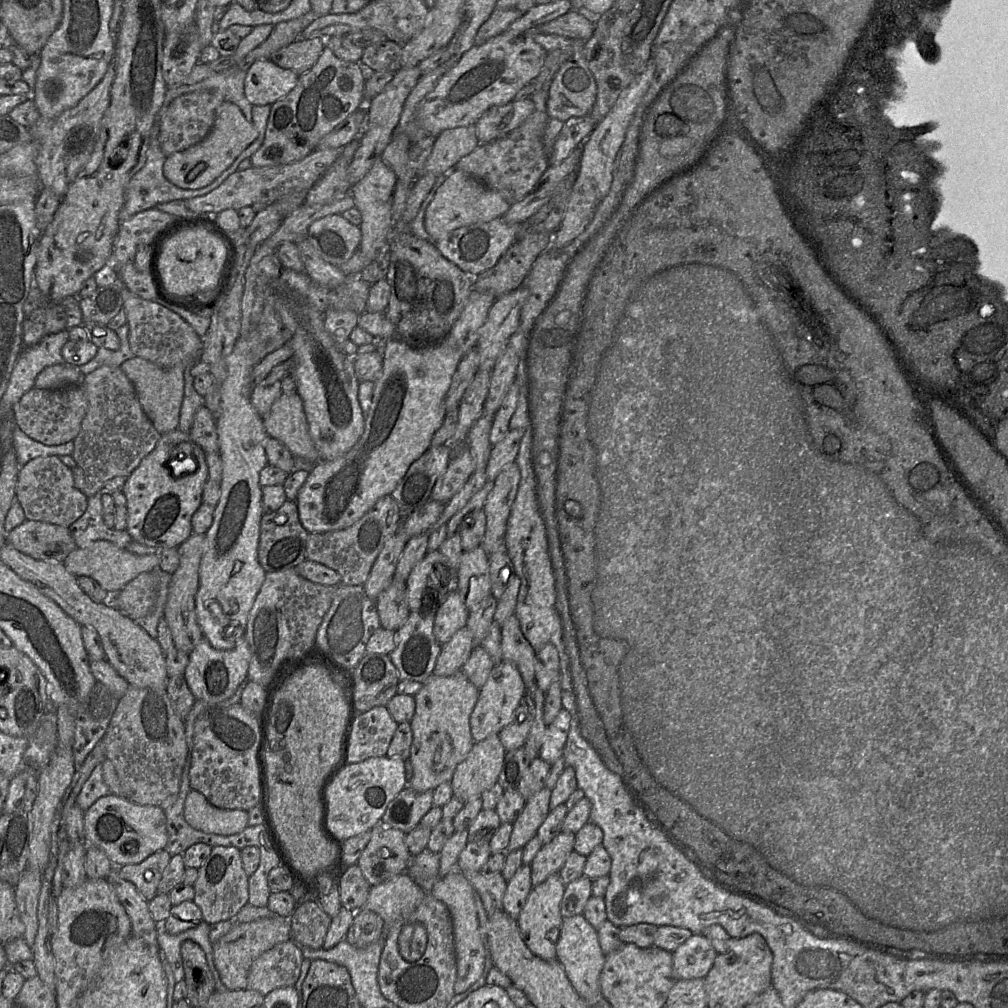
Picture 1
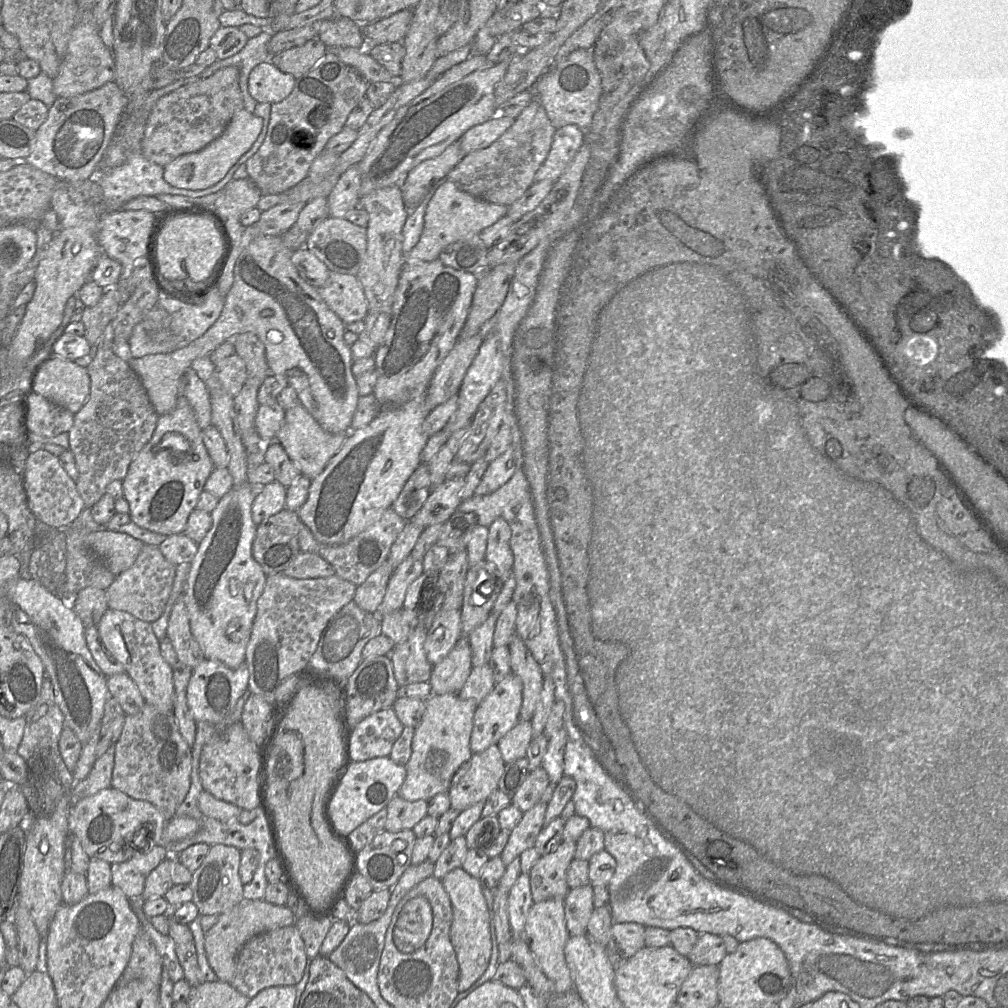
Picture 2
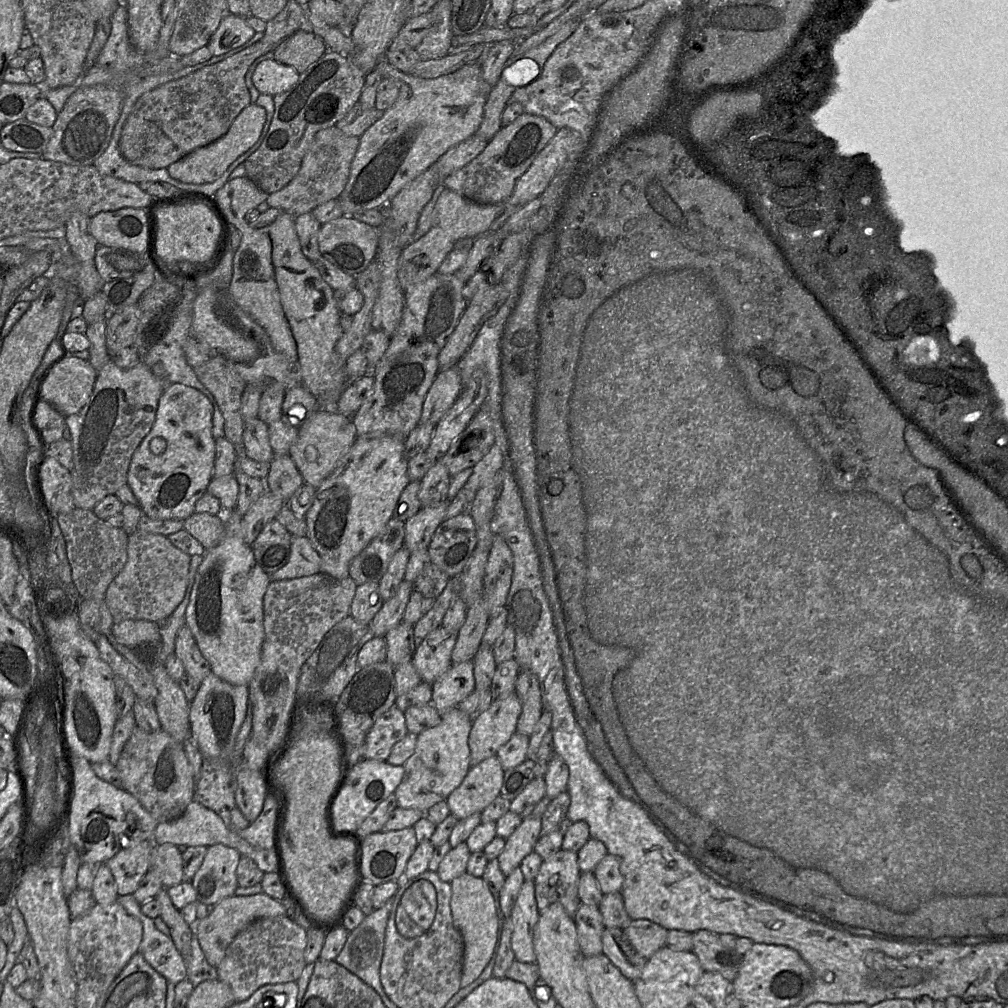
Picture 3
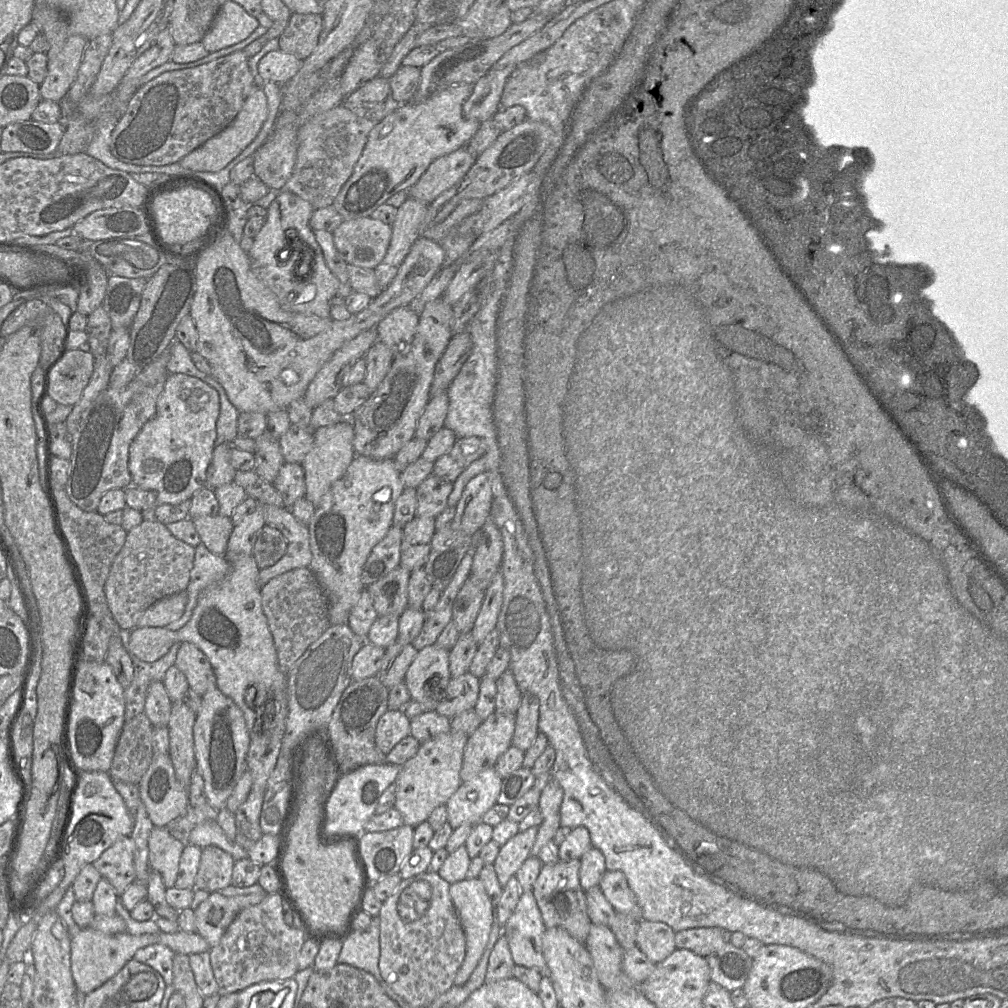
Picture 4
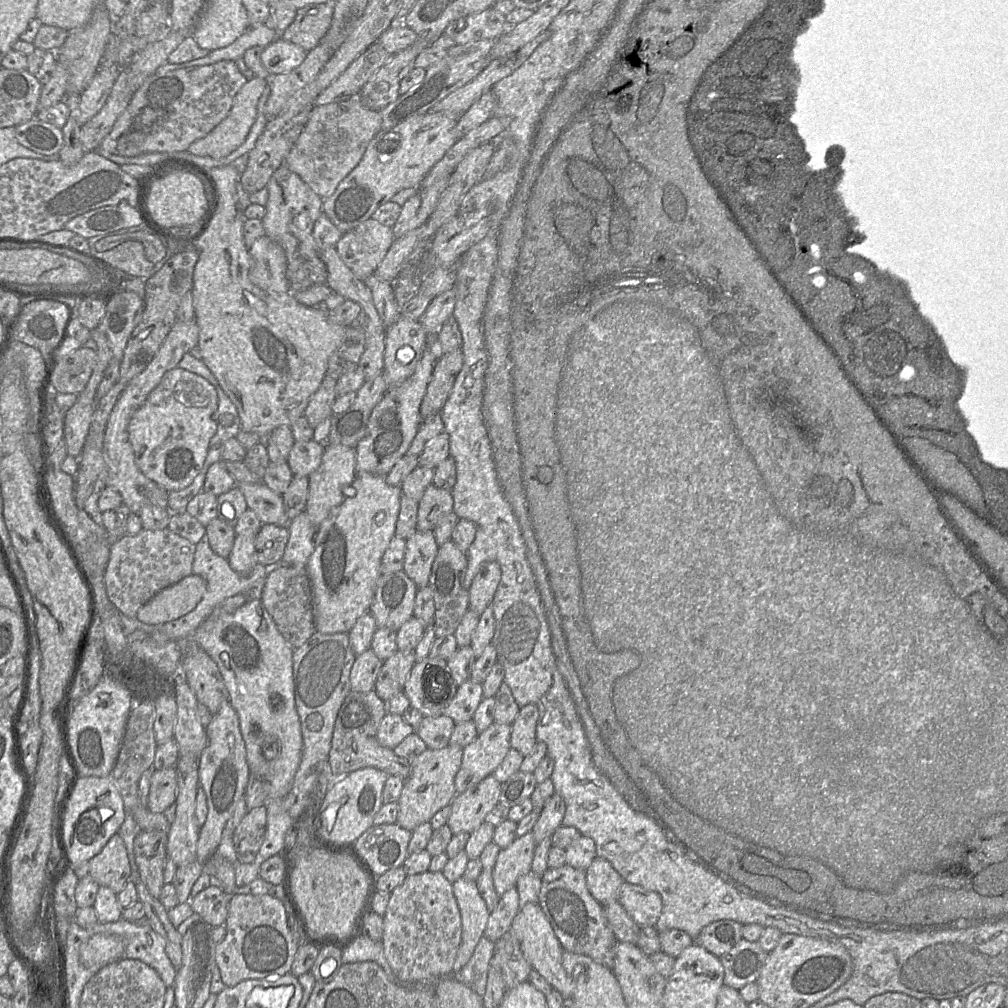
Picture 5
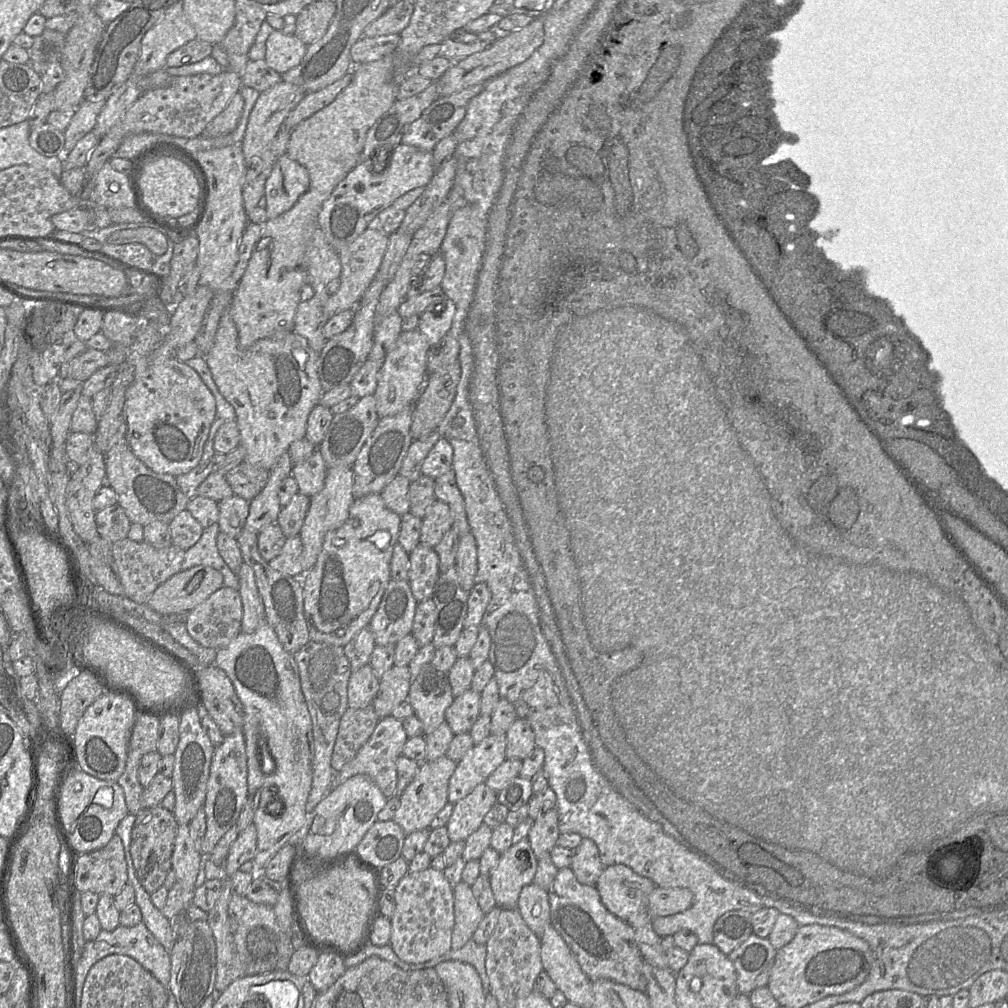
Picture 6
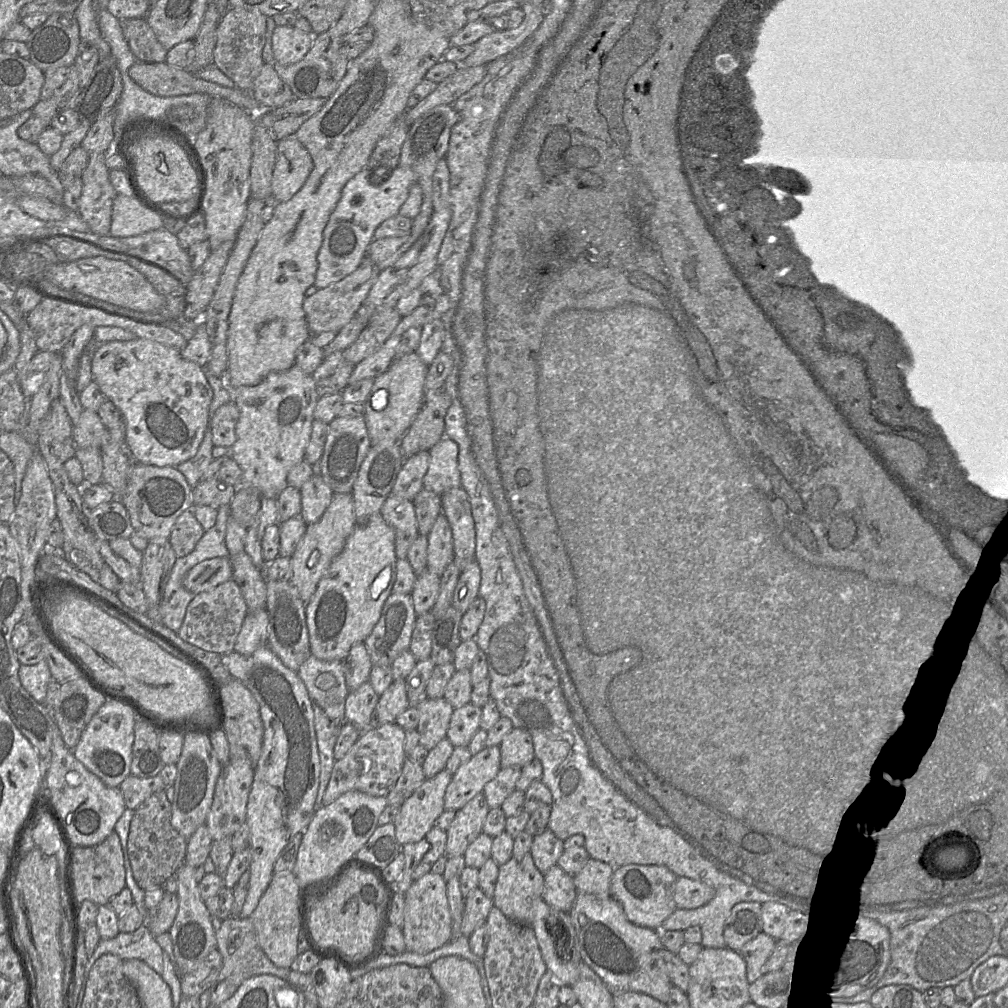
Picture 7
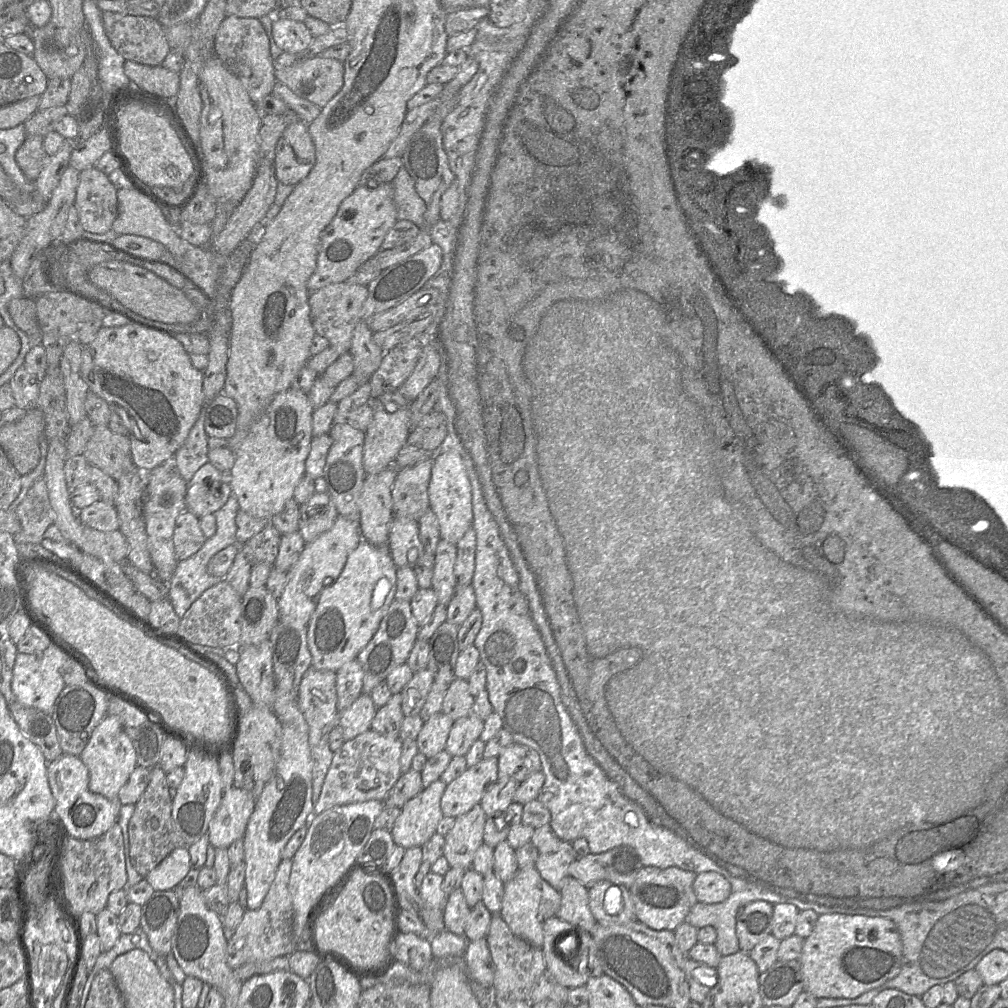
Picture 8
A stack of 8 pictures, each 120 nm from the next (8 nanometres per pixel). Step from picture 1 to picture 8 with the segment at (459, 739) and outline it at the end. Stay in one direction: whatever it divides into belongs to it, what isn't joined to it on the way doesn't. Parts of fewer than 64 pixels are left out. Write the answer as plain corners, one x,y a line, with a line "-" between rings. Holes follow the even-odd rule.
438,779
402,807
391,829
396,845
404,849
422,847
436,833
438,823
444,817
441,798
446,786

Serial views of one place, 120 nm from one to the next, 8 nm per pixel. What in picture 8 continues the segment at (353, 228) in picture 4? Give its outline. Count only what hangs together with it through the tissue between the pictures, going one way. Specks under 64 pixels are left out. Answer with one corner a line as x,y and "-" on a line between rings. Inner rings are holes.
340,282
316,290
309,298
310,318
317,335
326,338
341,354
349,352
354,329
360,319
360,312
367,298
367,286

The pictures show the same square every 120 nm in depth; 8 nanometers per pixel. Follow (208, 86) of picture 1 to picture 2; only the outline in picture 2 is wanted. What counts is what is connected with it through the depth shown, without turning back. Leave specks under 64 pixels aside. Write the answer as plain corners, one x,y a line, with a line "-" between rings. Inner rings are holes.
258,103
255,106
253,114
262,118
263,125
260,134
258,135
256,141
253,143
251,148
242,155
237,162
229,169
227,174
215,185
203,189
203,190
187,190
182,188
176,188
168,184
164,178
164,169
162,166
149,161
142,152
129,152
127,154
125,162
117,167
113,168
99,168
97,173
95,173
94,178
96,182
100,185
103,195
103,208
102,211
117,211
128,202
129,200
139,197
139,196
157,196
160,194
171,194
187,196
191,198
203,197
219,190
222,190
225,185
232,179
233,174
238,169
238,167
245,163
250,157
252,157
257,150
262,145
269,125
270,120
270,103

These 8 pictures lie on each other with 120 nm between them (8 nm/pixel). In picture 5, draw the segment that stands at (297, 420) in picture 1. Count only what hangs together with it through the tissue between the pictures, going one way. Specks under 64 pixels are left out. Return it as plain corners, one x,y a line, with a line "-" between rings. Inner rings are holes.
324,445
324,454
320,466
308,477
309,493
306,513
317,528
345,499
343,488
351,485
357,475
356,450
341,445

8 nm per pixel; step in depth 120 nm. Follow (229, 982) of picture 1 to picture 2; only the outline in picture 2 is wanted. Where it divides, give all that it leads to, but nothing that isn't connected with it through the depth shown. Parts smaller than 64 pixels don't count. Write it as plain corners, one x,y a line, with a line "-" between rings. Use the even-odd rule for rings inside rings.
244,898
239,904
219,915
218,922
205,933
204,942
208,963
217,975
218,980
225,983
232,981
235,974
236,957
244,944
251,938
258,934
290,925
295,925
294,913
285,905
274,905
264,899
248,900

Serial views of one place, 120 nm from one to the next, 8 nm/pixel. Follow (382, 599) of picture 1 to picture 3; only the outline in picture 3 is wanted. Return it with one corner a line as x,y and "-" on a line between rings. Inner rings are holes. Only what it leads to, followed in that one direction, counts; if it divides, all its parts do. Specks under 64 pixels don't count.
403,621
389,630
384,639
387,643
386,661
393,667
412,662
416,651
414,644
414,626

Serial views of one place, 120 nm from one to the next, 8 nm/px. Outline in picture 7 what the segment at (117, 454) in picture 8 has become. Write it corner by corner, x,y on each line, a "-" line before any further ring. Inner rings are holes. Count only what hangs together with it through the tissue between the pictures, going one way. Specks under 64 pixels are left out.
84,409
73,426
73,438
77,448
101,448
108,439
108,429
96,411

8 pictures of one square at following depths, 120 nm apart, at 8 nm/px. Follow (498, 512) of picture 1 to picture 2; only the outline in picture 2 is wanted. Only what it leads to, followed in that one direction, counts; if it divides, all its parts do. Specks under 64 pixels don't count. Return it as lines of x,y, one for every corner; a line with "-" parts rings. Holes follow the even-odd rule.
503,518
489,527
486,560
492,564
502,583
513,577
514,555
510,547
511,528

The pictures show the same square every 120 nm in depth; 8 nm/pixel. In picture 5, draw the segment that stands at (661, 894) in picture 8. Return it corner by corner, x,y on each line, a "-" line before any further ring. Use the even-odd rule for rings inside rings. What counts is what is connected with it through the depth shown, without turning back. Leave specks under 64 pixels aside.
597,856
586,869
586,882
592,896
604,906
618,901
624,879
609,861

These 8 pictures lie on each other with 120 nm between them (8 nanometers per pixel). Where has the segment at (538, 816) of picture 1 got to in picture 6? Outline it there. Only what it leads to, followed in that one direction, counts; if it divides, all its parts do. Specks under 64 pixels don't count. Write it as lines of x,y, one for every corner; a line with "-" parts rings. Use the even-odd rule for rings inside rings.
528,838
522,839
501,853
490,876
496,906
516,909
522,888
533,883
538,860

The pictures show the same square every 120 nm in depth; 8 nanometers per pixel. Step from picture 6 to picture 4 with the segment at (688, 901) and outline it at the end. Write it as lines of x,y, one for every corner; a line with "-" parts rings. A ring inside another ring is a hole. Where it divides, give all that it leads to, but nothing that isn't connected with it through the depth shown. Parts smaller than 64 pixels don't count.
607,870
603,874
599,886
616,912
643,920
636,895
623,872

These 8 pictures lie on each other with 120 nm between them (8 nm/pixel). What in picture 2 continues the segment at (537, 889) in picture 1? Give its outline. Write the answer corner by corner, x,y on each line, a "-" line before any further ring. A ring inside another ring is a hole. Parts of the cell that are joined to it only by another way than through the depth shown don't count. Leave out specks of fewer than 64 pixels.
550,899
532,905
525,923
523,939
542,971
559,993
565,993
573,989
573,980
565,959
565,946
569,938
570,934
565,920
564,900

